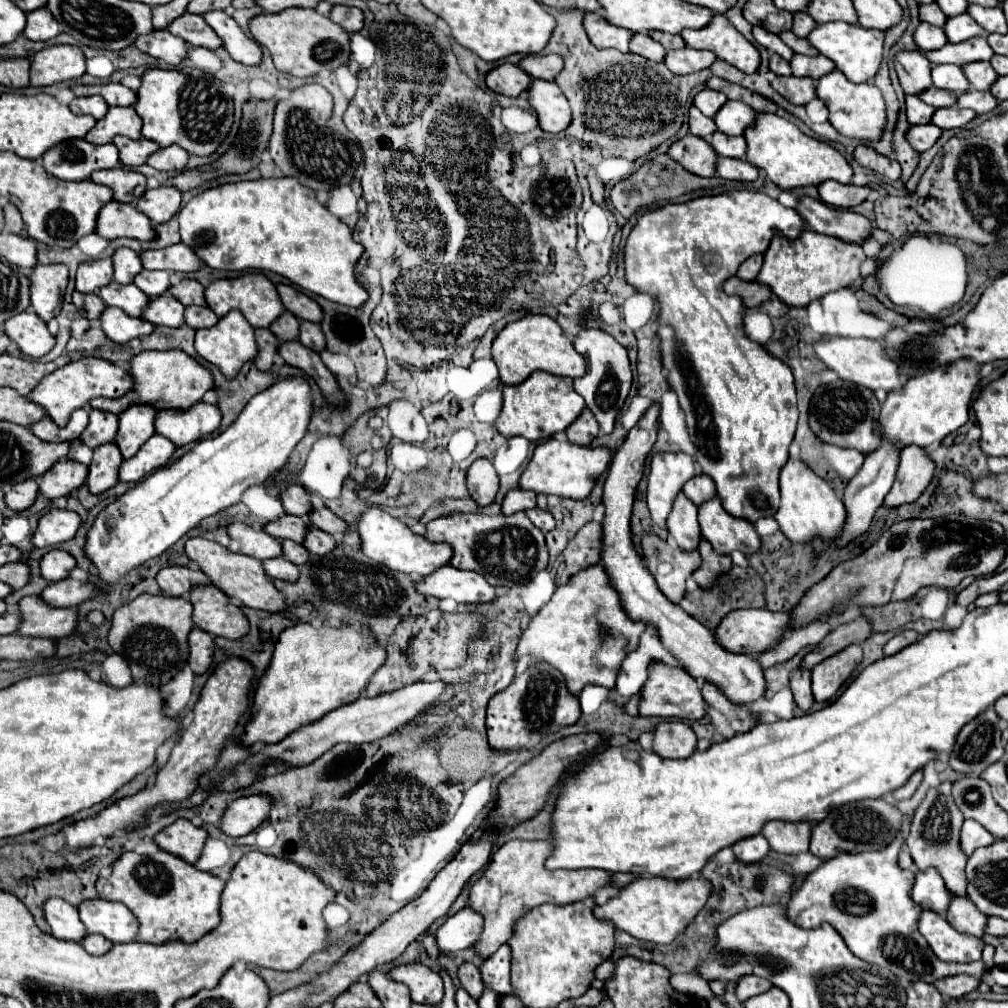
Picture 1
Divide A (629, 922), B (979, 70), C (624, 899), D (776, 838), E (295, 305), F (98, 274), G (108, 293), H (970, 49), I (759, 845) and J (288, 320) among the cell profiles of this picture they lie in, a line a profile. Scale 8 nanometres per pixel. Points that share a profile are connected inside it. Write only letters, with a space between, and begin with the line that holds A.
A C
B
D
E
F
G
H
I
J

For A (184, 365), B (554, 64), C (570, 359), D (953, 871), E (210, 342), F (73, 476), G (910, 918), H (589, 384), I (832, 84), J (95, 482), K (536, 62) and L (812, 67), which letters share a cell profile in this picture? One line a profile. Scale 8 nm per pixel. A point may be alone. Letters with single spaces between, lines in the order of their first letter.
A
B K
C
D
E
F
G
H
I
J
L

